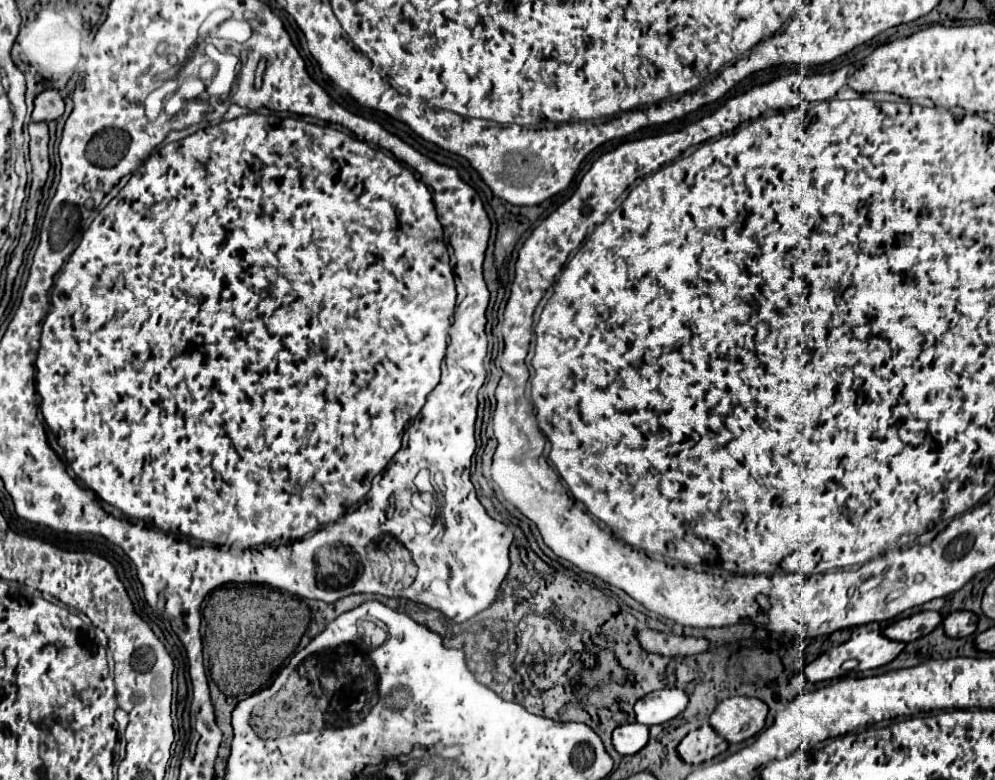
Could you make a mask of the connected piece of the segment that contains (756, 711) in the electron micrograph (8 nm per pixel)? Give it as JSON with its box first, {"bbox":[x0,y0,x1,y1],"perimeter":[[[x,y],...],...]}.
{"bbox":[709,696,767,744],"perimeter":[[[735,696],[719,702],[709,718],[709,724],[729,744],[737,744],[763,730],[767,710],[767,704],[759,698]]]}

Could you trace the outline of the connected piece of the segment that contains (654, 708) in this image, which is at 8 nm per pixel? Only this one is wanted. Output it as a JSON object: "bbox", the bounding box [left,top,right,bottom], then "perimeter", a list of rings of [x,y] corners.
{"bbox":[635,688,689,726],"perimeter":[[[665,688],[647,694],[635,704],[635,720],[645,726],[665,724],[673,720],[677,714],[681,714],[687,706],[689,698],[679,688]]]}

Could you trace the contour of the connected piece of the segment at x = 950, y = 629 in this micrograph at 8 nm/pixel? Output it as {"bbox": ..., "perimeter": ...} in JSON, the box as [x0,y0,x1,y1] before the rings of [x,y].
{"bbox":[943,610,977,638],"perimeter":[[[965,610],[951,612],[949,616],[943,618],[943,630],[951,638],[971,636],[977,630],[977,616],[973,612],[965,612]]]}

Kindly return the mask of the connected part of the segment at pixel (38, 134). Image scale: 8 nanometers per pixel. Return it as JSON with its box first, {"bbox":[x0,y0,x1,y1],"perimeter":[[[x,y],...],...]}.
{"bbox":[29,122,49,190],"perimeter":[[[45,122],[29,124],[29,156],[32,164],[31,190],[41,190],[49,172],[49,128]]]}

